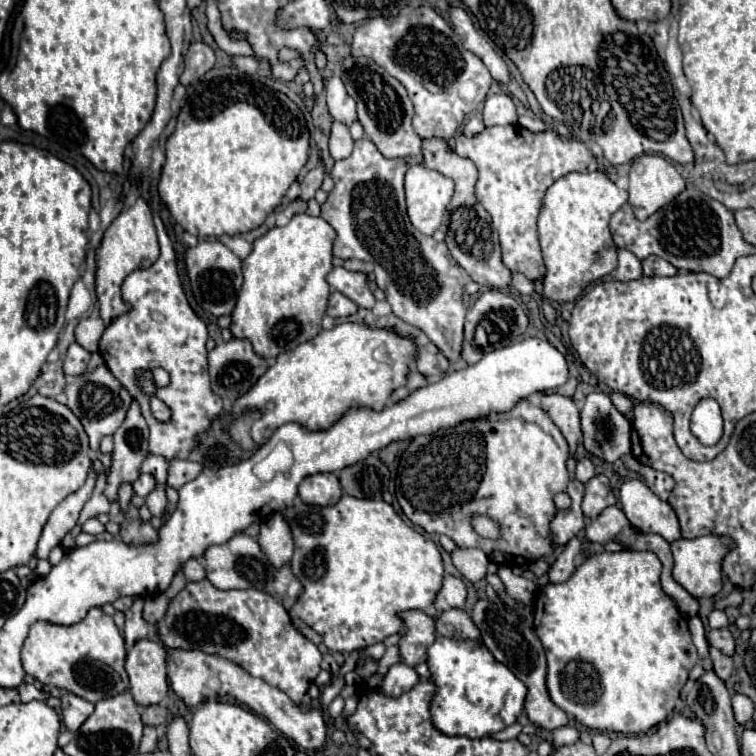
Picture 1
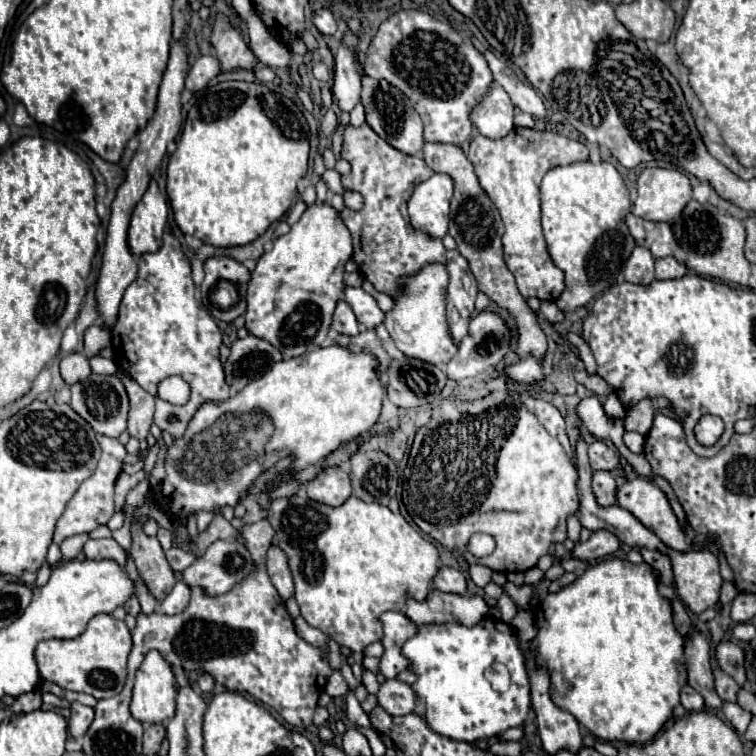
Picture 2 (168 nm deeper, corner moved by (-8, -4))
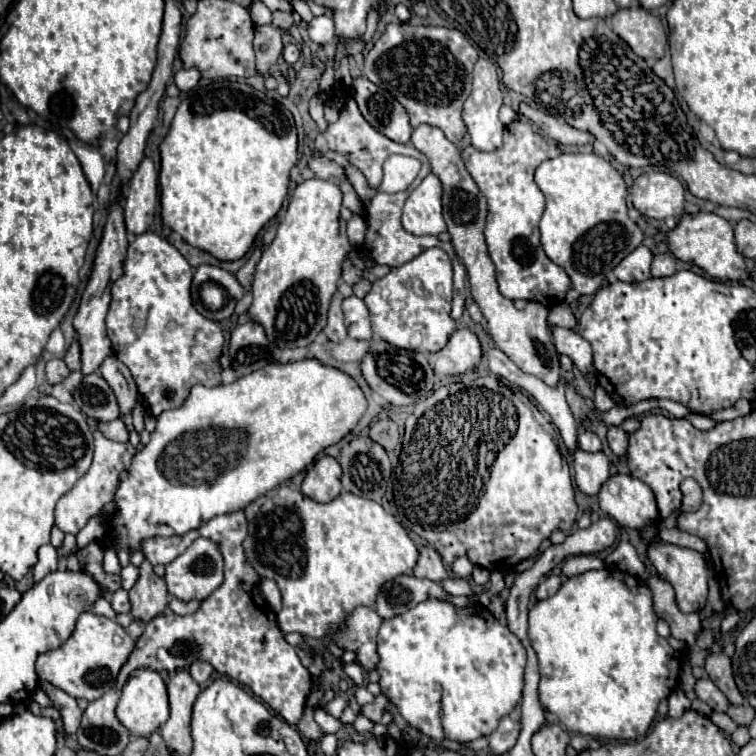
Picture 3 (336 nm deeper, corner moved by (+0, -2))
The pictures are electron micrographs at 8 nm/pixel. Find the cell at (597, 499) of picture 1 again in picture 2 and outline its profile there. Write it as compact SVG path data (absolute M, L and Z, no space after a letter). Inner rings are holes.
M596 471L592 477L592 491L602 507L616 503L616 481L608 471Z

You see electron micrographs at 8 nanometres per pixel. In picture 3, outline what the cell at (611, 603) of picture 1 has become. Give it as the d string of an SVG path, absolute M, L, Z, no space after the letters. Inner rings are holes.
M598 569L568 577L560 591L530 609L530 643L540 661L538 695L542 707L558 717L566 731L576 731L596 739L636 741L650 729L660 699L668 697L678 687L680 659L674 649L656 633L650 589L636 577Z

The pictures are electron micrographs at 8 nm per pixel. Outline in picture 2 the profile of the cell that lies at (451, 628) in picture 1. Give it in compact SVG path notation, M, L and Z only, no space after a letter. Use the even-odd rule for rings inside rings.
M432 589L428 599L418 603L418 601L408 601L406 607L406 615L418 623L418 625L426 625L426 623L462 623L466 627L474 627L474 623L480 623L482 617L488 611L488 603L478 597L478 595L454 595L454 593L440 593L438 589Z

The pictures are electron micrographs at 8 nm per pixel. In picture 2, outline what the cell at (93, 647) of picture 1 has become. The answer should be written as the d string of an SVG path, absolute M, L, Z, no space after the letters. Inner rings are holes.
M100 613L90 619L86 631L74 639L48 639L40 641L36 647L36 663L40 677L44 681L56 683L68 691L82 691L96 699L106 699L110 695L94 693L116 693L122 691L126 683L126 663L132 649L132 637L124 621L114 619L112 615Z

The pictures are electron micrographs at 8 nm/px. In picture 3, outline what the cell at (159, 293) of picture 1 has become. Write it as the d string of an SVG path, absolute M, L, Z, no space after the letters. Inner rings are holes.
M142 233L128 245L124 259L124 273L112 285L112 301L106 317L108 337L112 341L114 355L130 369L138 391L144 395L144 403L154 417L166 409L176 409L184 403L192 385L216 387L220 383L220 353L224 347L224 335L216 321L202 317L190 299L192 269L188 261L166 239L156 233Z

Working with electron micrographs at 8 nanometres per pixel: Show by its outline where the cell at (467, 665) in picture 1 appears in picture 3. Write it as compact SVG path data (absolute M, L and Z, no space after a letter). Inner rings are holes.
M426 599L422 601L420 605L416 605L414 609L402 613L402 615L396 615L392 619L384 619L382 625L380 625L380 631L378 631L378 665L376 665L376 671L380 675L380 687L382 687L382 693L398 707L400 715L408 721L410 727L418 729L420 733L436 739L438 737L444 737L444 739L450 739L450 741L460 741L460 743L466 743L466 741L474 741L478 737L488 737L496 727L498 727L498 721L508 715L516 703L520 701L522 697L522 685L524 685L524 665L526 665L526 651L522 647L522 643L518 641L518 637L514 637L514 633L510 633L508 627L504 627L488 609L482 607L482 611L474 605L468 605L464 609L458 609L454 607L452 603L448 601L440 601L440 599Z

